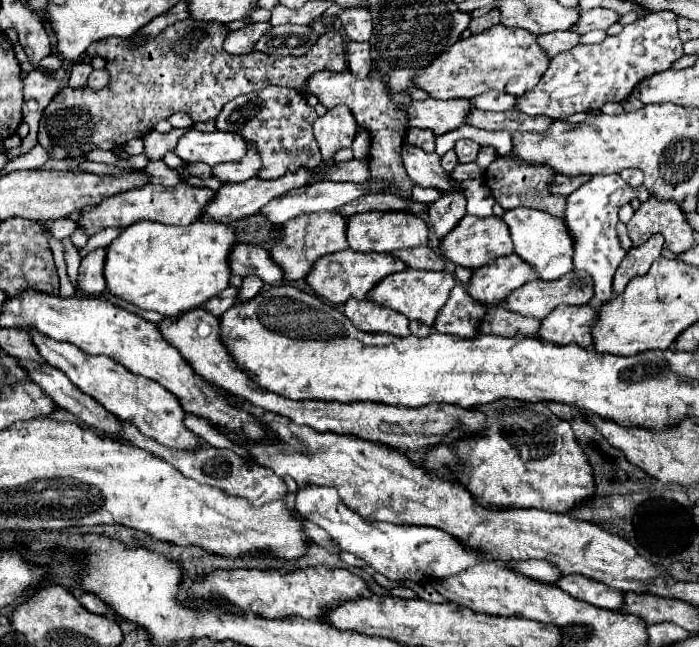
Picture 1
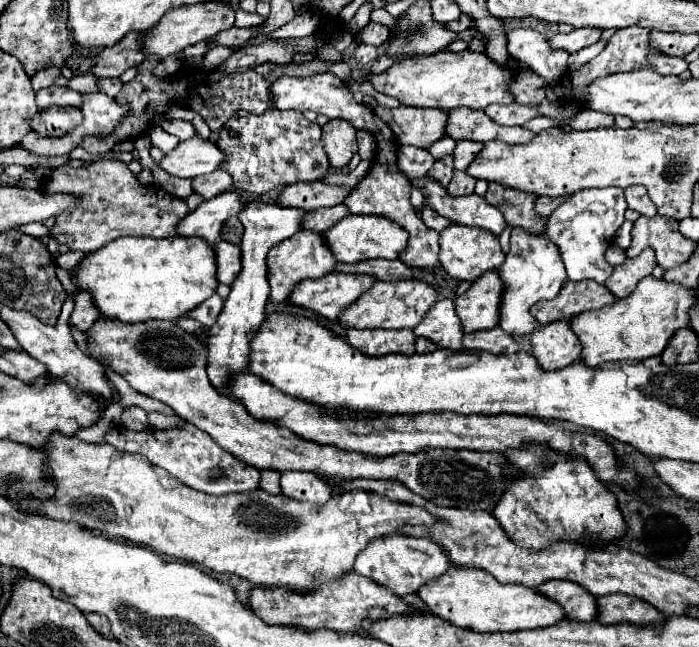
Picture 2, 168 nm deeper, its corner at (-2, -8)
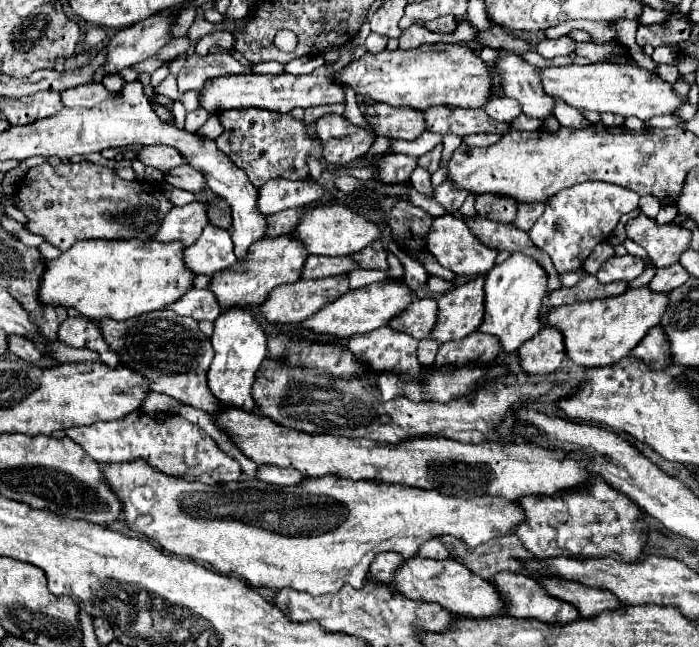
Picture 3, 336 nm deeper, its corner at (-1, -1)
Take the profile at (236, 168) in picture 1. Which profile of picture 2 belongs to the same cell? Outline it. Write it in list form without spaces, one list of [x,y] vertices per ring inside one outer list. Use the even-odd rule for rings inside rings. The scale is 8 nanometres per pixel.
[[[223,169],[207,175],[207,177],[195,177],[193,179],[193,189],[203,195],[205,199],[211,199],[227,189],[233,189],[233,177],[229,173],[225,173]]]

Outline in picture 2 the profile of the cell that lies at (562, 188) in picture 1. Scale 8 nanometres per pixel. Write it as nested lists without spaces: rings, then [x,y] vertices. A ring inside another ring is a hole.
[[[539,197],[537,199],[537,203],[535,203],[535,211],[539,213],[539,215],[551,215],[563,201],[565,201],[567,197]]]

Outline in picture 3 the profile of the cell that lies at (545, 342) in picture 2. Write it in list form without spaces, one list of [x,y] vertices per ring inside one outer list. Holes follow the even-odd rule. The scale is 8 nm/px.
[[[542,326],[540,332],[518,350],[520,366],[526,374],[550,374],[558,370],[564,356],[562,334],[548,326]]]

